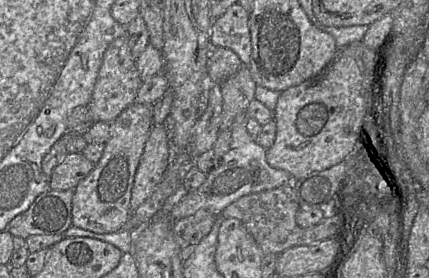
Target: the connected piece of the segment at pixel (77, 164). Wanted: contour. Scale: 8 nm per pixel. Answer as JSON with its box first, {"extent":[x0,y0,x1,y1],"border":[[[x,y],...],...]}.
{"extent":[49,153,95,190],"border":[[[67,153],[53,169],[49,177],[49,188],[51,190],[74,190],[94,166],[95,164],[82,153]]]}

